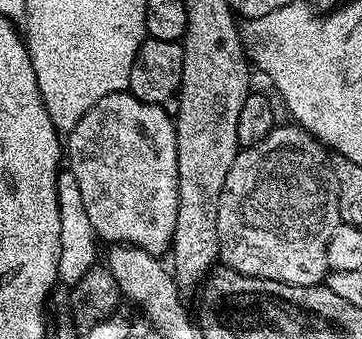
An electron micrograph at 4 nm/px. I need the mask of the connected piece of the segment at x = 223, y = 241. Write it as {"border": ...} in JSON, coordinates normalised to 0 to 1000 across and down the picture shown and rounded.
{"border":[[[823,366],[762,369],[760,381],[696,431],[674,431],[622,519],[610,590],[599,602],[599,696],[613,782],[682,820],[729,820],[801,844],[878,844],[909,805],[909,708],[942,664],[936,543],[917,493],[903,490],[906,445],[890,419]]]}

